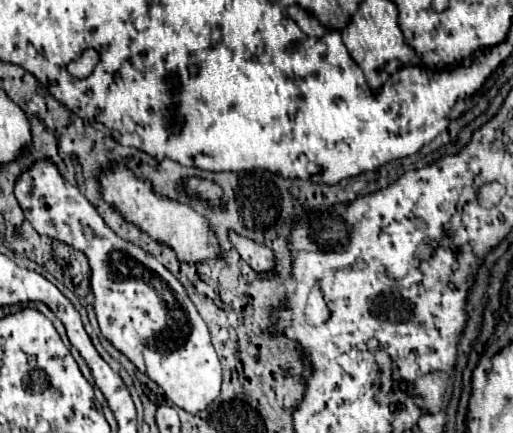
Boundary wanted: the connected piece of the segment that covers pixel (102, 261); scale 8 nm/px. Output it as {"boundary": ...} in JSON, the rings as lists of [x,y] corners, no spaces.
{"boundary":[[[40,161],[16,183],[16,199],[26,215],[26,219],[32,223],[32,227],[48,235],[52,239],[58,239],[62,243],[68,243],[74,249],[80,249],[86,253],[92,269],[92,291],[94,291],[94,311],[102,329],[102,335],[118,349],[122,351],[142,373],[146,373],[152,381],[156,381],[168,399],[172,399],[174,405],[196,413],[206,409],[221,390],[222,372],[218,355],[210,343],[210,333],[206,329],[206,323],[198,315],[194,303],[188,299],[186,289],[182,283],[150,253],[136,247],[134,243],[128,243],[120,239],[98,215],[98,211],[90,205],[90,201],[72,185],[64,183],[62,175],[58,173],[56,165],[52,161]]]}

